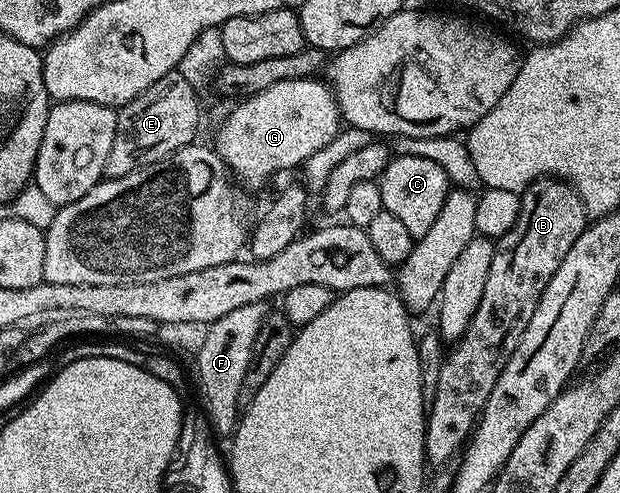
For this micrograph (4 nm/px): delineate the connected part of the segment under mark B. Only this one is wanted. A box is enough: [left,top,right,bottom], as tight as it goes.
[425,178,587,467]

